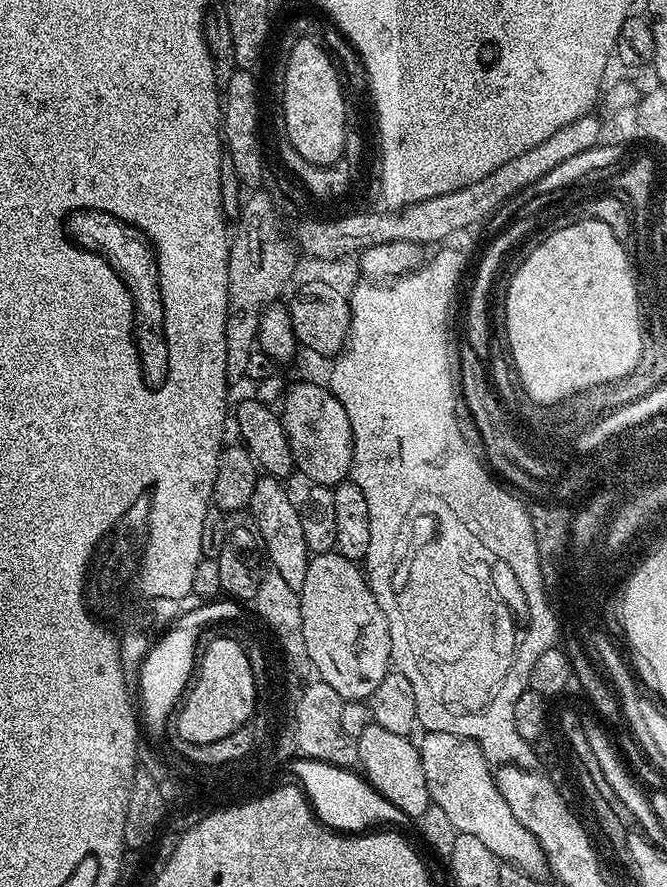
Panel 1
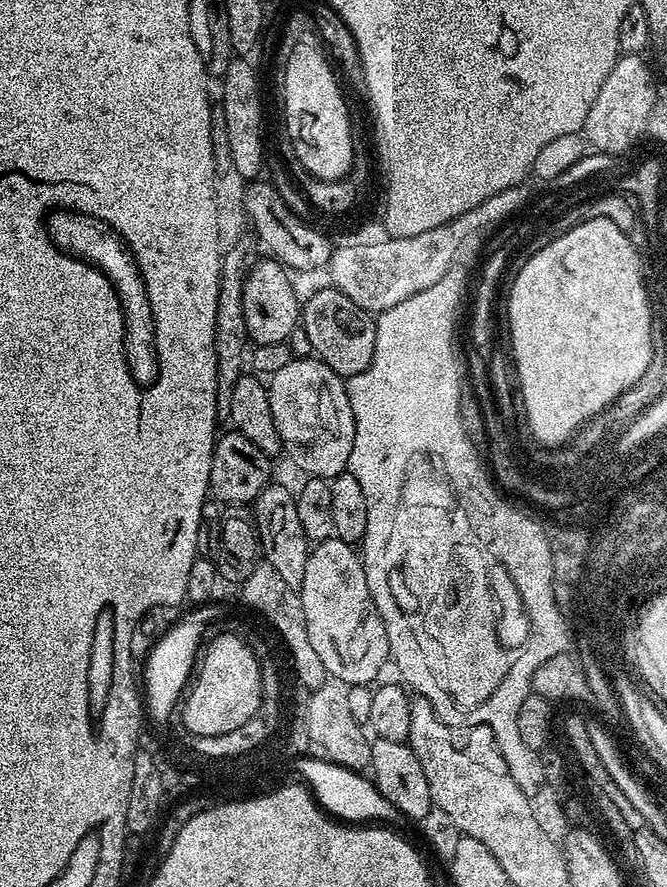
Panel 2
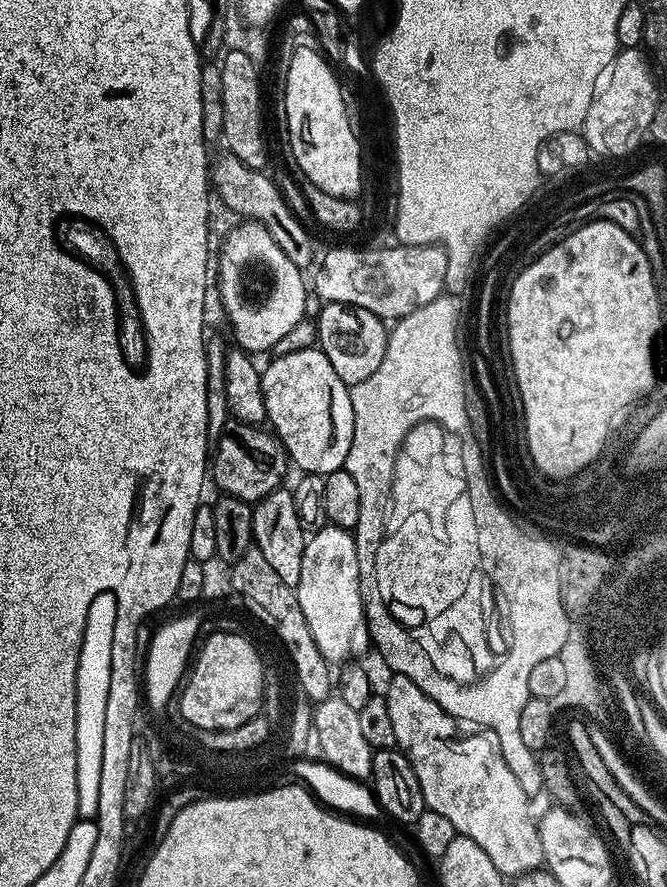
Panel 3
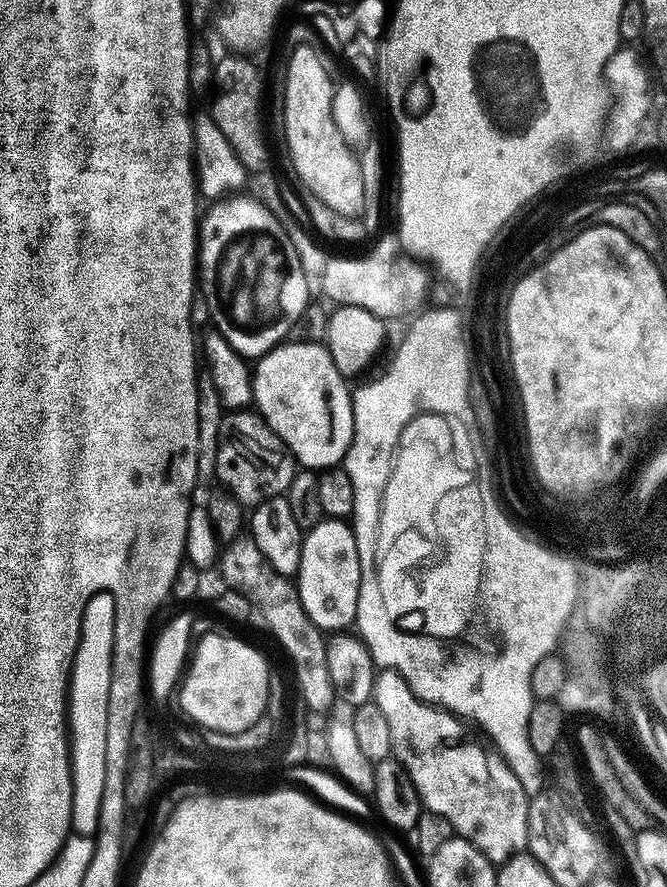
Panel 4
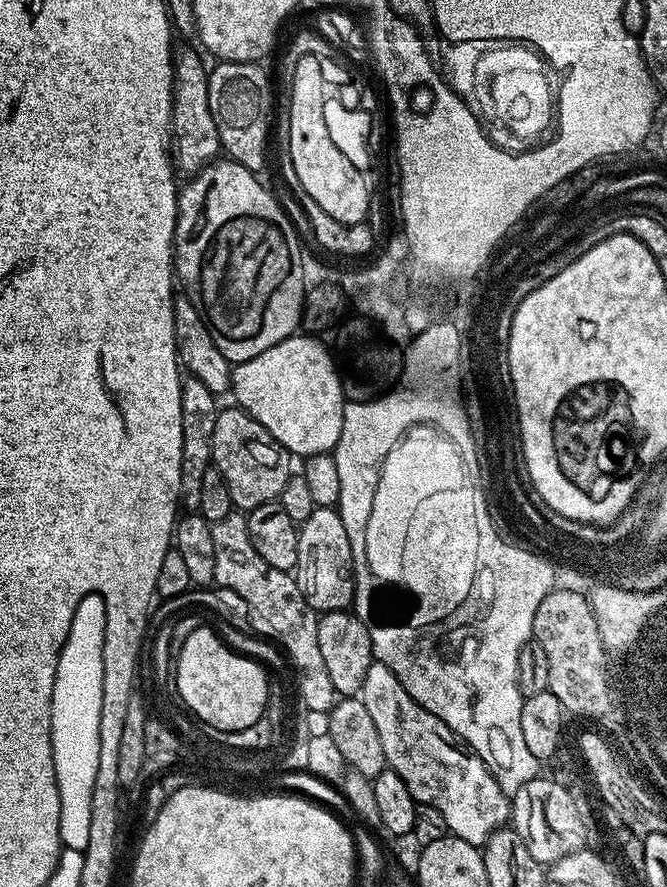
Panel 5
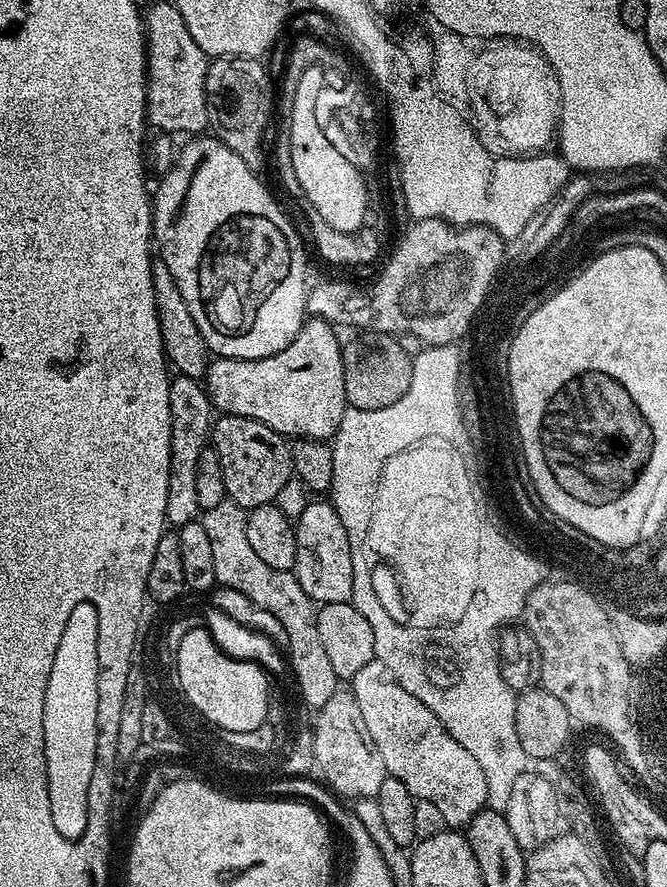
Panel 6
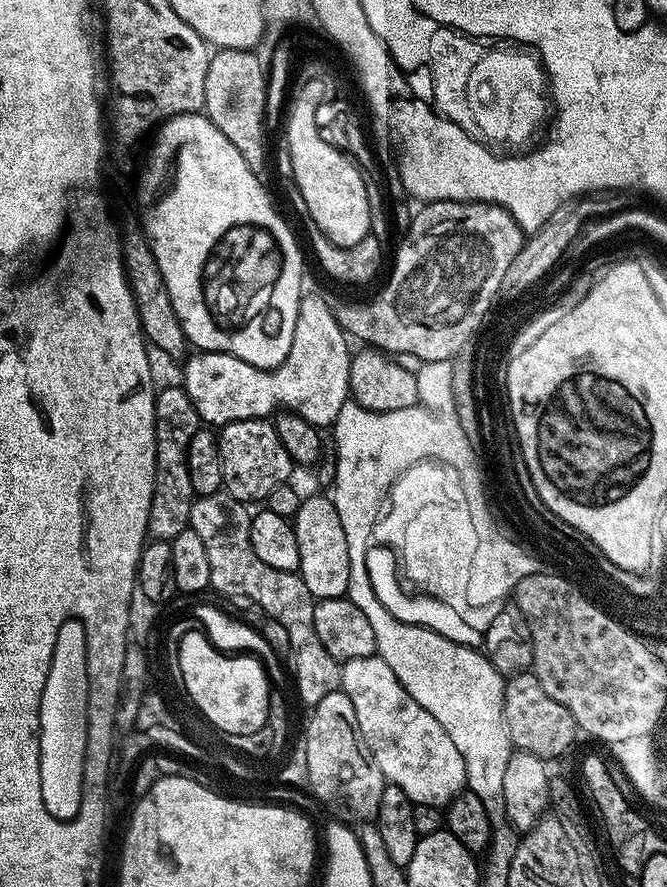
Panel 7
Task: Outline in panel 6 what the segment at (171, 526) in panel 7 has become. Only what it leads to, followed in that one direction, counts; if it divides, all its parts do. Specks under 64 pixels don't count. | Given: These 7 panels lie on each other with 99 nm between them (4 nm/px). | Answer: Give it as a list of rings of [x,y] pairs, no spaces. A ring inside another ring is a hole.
[[[176,374],[171,377],[170,386],[170,490],[166,490],[166,521],[169,525],[179,526],[188,524],[201,515],[202,509],[198,506],[198,458],[209,447],[210,433],[214,423],[214,409],[212,399],[208,397],[207,387],[194,378]]]

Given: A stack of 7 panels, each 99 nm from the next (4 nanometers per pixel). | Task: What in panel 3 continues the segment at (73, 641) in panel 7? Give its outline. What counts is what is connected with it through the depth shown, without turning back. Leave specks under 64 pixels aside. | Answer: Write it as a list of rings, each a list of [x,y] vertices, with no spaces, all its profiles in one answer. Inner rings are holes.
[[[103,592],[90,602],[90,610],[86,610],[86,626],[82,634],[82,650],[78,654],[78,670],[76,671],[76,705],[74,706],[74,746],[75,777],[78,779],[78,810],[81,819],[95,819],[98,810],[99,785],[103,761],[102,741],[105,736],[105,707],[109,698],[110,657],[113,645],[114,618],[118,618],[118,602],[112,592]]]

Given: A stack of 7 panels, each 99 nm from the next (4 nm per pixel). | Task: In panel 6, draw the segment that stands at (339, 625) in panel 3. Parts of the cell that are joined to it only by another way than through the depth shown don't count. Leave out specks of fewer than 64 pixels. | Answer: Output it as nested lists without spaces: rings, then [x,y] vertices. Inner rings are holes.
[[[310,502],[300,517],[294,521],[296,530],[296,566],[298,586],[317,605],[343,604],[351,601],[354,566],[350,542],[346,538],[346,526],[333,510],[331,503]]]

